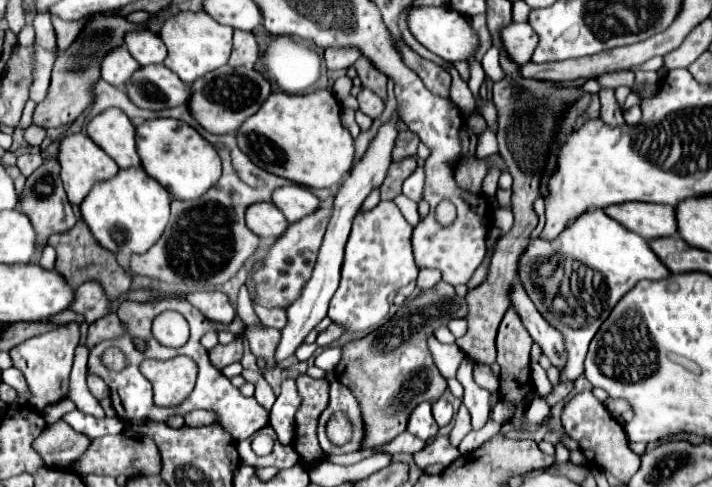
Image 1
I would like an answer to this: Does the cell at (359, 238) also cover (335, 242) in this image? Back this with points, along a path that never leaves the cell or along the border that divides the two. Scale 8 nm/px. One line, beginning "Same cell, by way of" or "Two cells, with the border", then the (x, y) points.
Two cells, with the border (327, 316), (330, 301), (341, 281), (341, 268), (352, 223), (360, 212)

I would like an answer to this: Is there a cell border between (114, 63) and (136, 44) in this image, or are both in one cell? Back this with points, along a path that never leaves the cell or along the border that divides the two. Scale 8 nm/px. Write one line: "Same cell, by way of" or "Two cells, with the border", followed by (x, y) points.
Two cells, with the border (125, 46), (125, 48), (132, 54), (132, 57), (134, 57), (134, 59), (136, 59), (136, 61), (141, 66)

